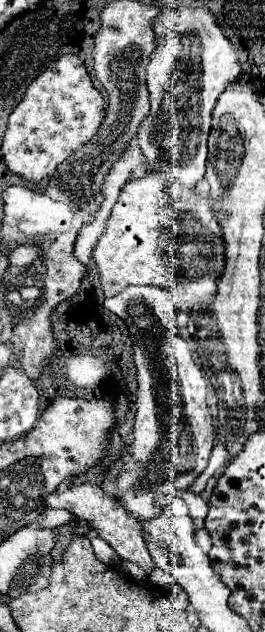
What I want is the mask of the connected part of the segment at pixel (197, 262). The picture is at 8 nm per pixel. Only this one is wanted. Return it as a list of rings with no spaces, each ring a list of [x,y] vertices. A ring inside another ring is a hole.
[[[146,173],[144,177],[136,177],[128,181],[112,209],[110,219],[106,221],[106,231],[102,233],[96,249],[94,249],[94,261],[100,271],[102,287],[106,287],[106,297],[116,295],[128,285],[156,285],[166,287],[174,299],[178,309],[192,311],[194,305],[208,307],[212,299],[216,297],[216,275],[220,273],[220,267],[224,265],[224,247],[220,243],[220,227],[214,219],[214,213],[208,207],[208,219],[196,221],[194,217],[176,219],[176,211],[170,209],[170,197],[166,193],[166,175],[164,173]]]

